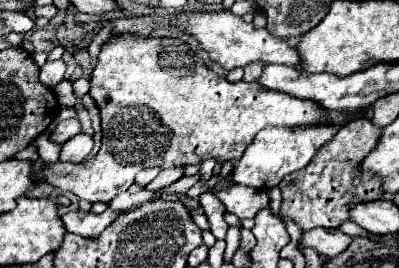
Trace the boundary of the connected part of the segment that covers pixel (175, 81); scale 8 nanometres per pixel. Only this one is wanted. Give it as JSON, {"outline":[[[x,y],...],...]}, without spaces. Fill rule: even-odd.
{"outline":[[[117,36],[117,38],[111,38],[107,40],[103,46],[101,46],[101,54],[97,58],[97,66],[95,70],[91,72],[91,90],[89,94],[95,98],[95,102],[99,104],[99,110],[101,110],[101,128],[103,128],[103,144],[101,144],[101,150],[97,152],[97,156],[93,156],[89,162],[83,162],[83,164],[63,164],[63,162],[57,162],[53,166],[45,166],[45,180],[53,186],[57,186],[59,190],[63,192],[73,192],[77,198],[85,198],[89,202],[111,202],[111,198],[115,194],[121,194],[121,192],[127,192],[127,188],[133,184],[135,180],[135,174],[141,172],[143,168],[185,168],[189,164],[195,164],[195,166],[201,166],[205,160],[209,158],[215,158],[217,164],[225,164],[225,162],[231,162],[233,166],[237,166],[237,162],[241,160],[245,148],[251,144],[251,140],[255,138],[255,134],[263,128],[269,128],[269,126],[313,126],[315,122],[327,122],[327,118],[339,118],[339,122],[343,122],[343,114],[327,114],[323,110],[323,106],[319,106],[317,102],[311,102],[311,100],[301,100],[301,98],[291,98],[289,94],[283,94],[283,92],[275,92],[275,90],[263,90],[263,86],[259,86],[257,82],[229,82],[227,78],[215,74],[213,70],[205,68],[203,62],[197,58],[197,54],[187,46],[183,44],[181,40],[175,40],[175,38],[133,38],[133,36]]]}

